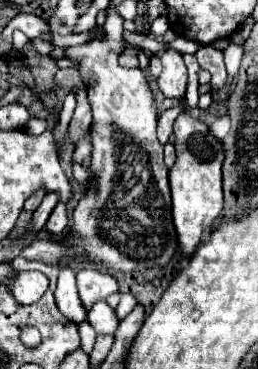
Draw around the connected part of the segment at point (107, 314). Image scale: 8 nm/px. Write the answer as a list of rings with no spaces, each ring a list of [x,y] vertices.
[[[98,301],[90,311],[88,311],[88,321],[100,335],[114,335],[120,319],[116,317],[116,311],[108,307],[106,301]]]

